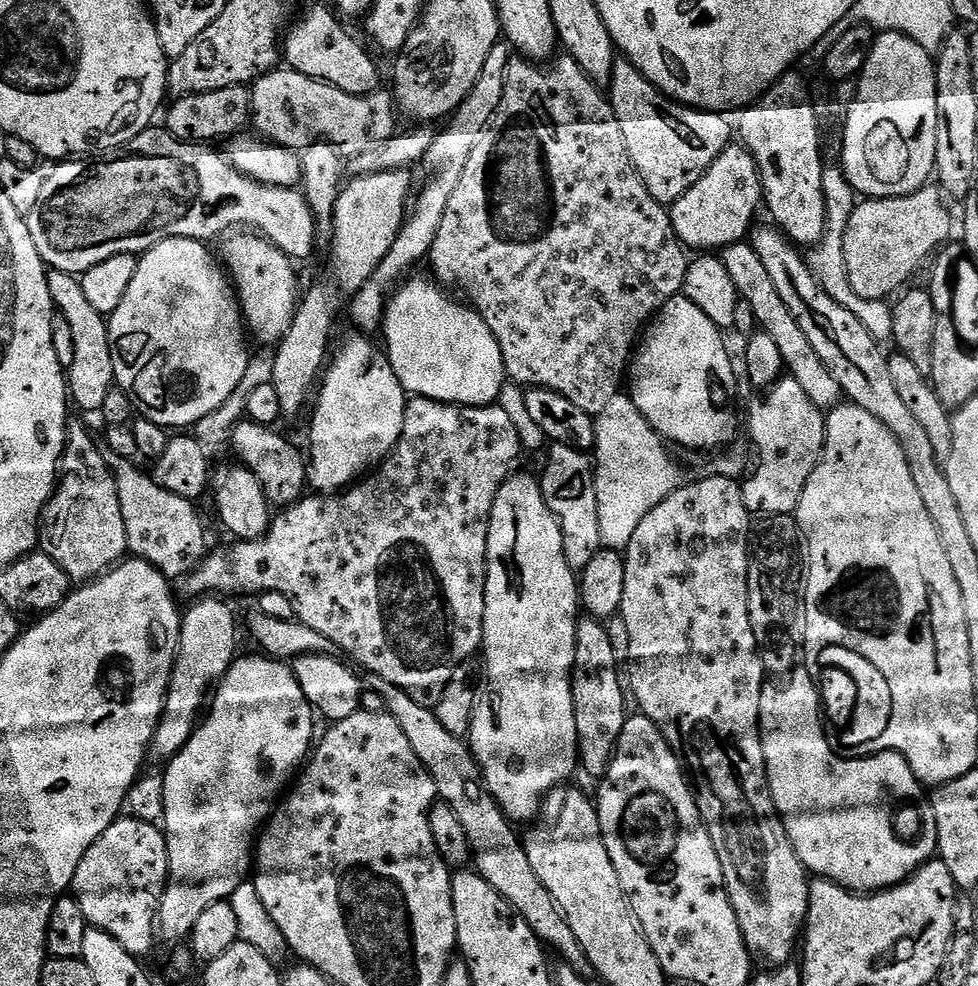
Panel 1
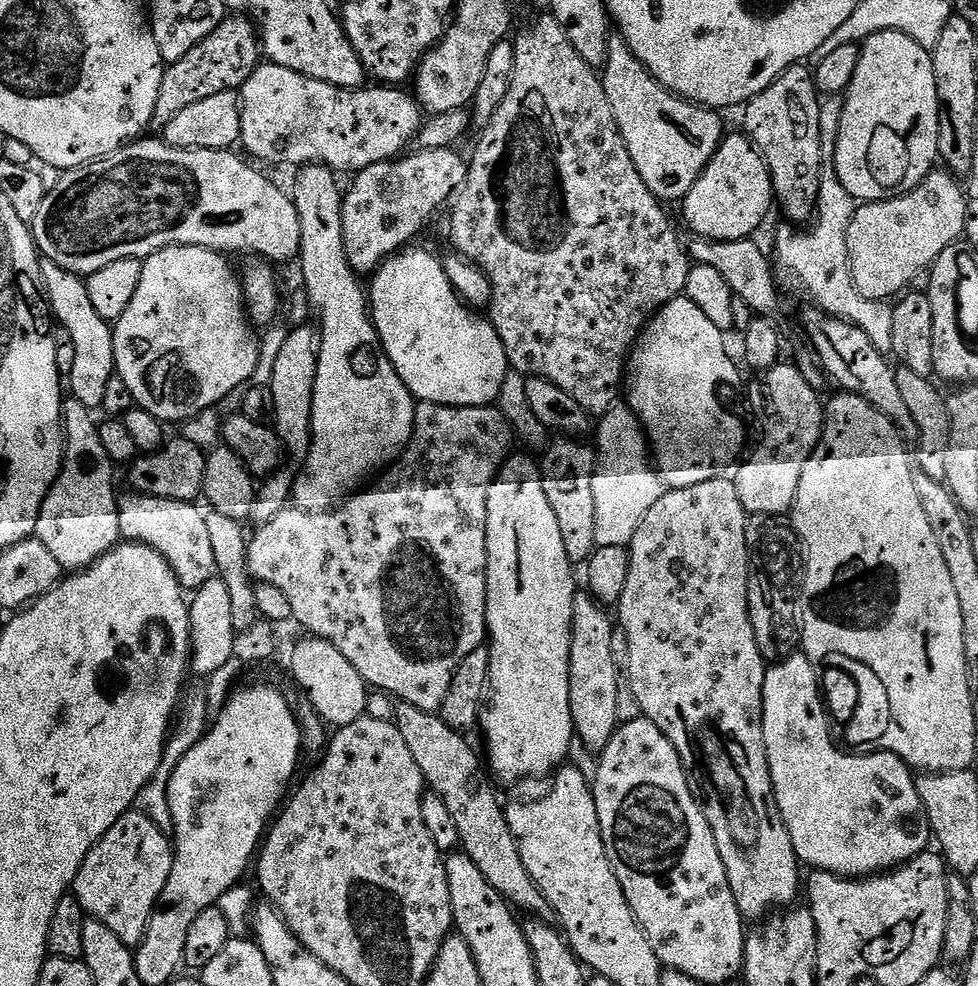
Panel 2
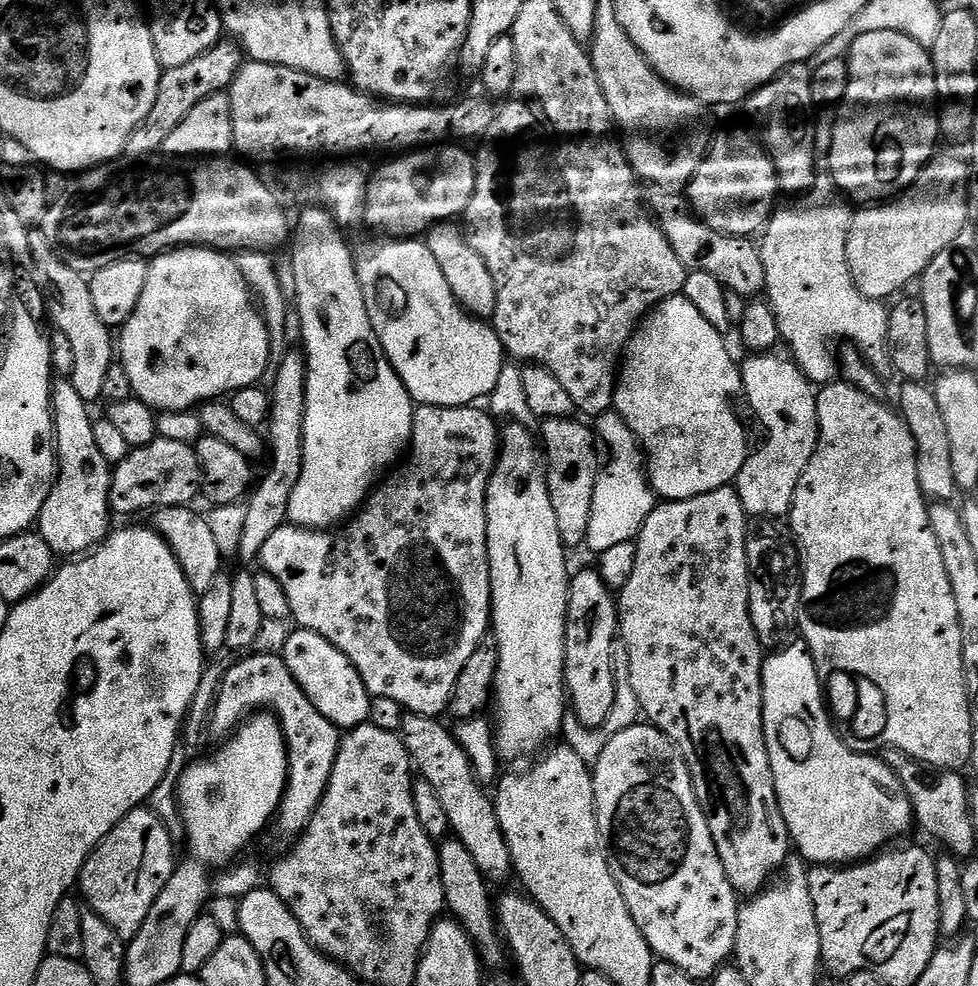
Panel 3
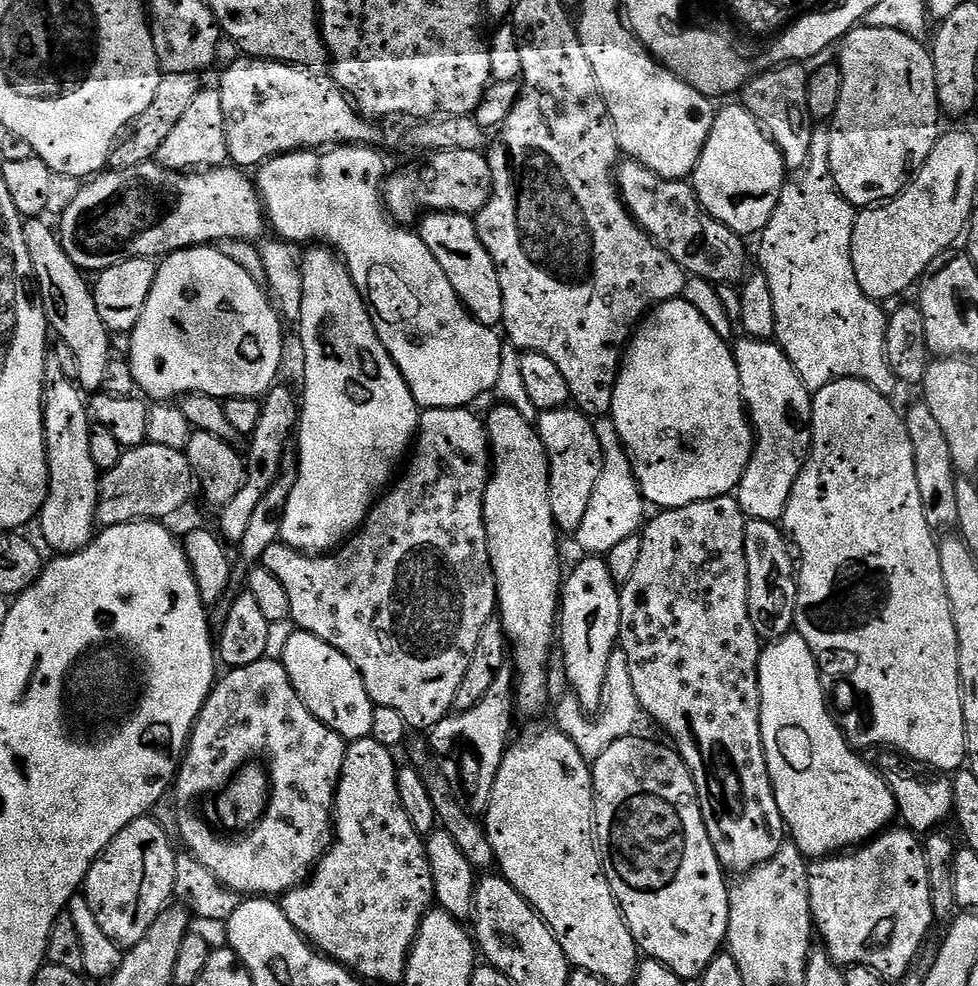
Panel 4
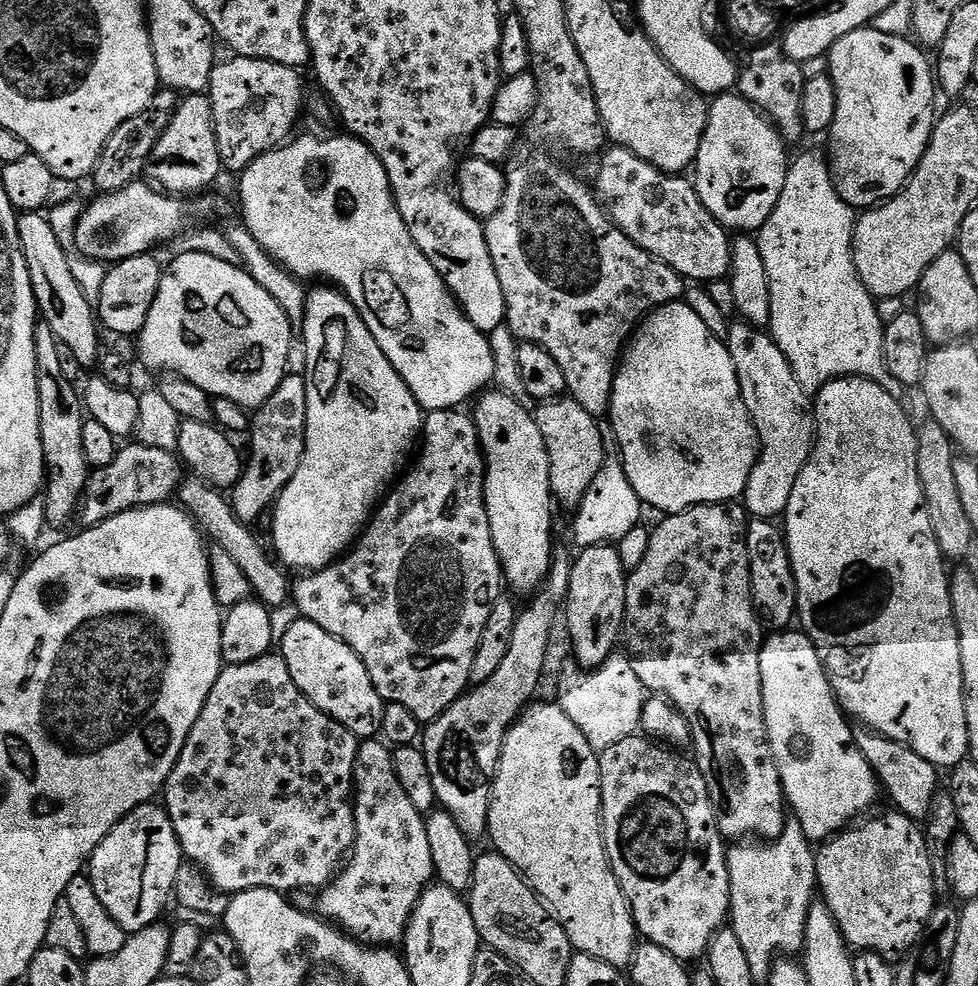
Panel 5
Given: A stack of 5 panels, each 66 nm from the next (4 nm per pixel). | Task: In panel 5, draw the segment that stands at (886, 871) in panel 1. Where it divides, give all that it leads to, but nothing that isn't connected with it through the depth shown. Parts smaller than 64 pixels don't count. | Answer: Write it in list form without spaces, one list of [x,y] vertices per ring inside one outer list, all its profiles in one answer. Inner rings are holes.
[[[785,630],[769,635],[760,649],[760,665],[768,744],[778,766],[787,807],[808,840],[823,842],[843,832],[853,821],[865,815],[863,812],[882,796],[880,781],[870,762],[862,758],[862,750],[855,746],[853,725],[844,724],[846,713],[836,702],[832,684],[828,681],[828,671],[809,636],[800,630]]]

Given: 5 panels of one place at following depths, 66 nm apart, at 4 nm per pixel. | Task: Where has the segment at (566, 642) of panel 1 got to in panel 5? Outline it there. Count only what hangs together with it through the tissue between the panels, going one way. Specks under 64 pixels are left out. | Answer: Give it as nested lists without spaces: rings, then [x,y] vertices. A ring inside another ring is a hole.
[[[488,390],[475,404],[474,419],[480,435],[480,447],[484,450],[484,505],[490,518],[494,550],[500,559],[507,587],[509,584],[513,593],[532,594],[544,583],[554,559],[554,497],[546,442],[542,438],[542,430],[538,430],[535,415],[512,396],[499,390]]]

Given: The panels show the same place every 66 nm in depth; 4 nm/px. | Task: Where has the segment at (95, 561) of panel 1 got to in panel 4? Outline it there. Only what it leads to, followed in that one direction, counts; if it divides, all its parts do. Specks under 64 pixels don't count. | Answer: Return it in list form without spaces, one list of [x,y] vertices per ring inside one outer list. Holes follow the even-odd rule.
[[[50,358],[44,367],[44,447],[48,450],[48,493],[44,505],[40,507],[38,525],[44,540],[60,554],[71,554],[92,541],[97,531],[96,507],[100,501],[100,477],[90,452],[91,430],[94,421],[90,415],[90,404],[85,393],[75,380],[66,378],[62,366],[55,358]]]

